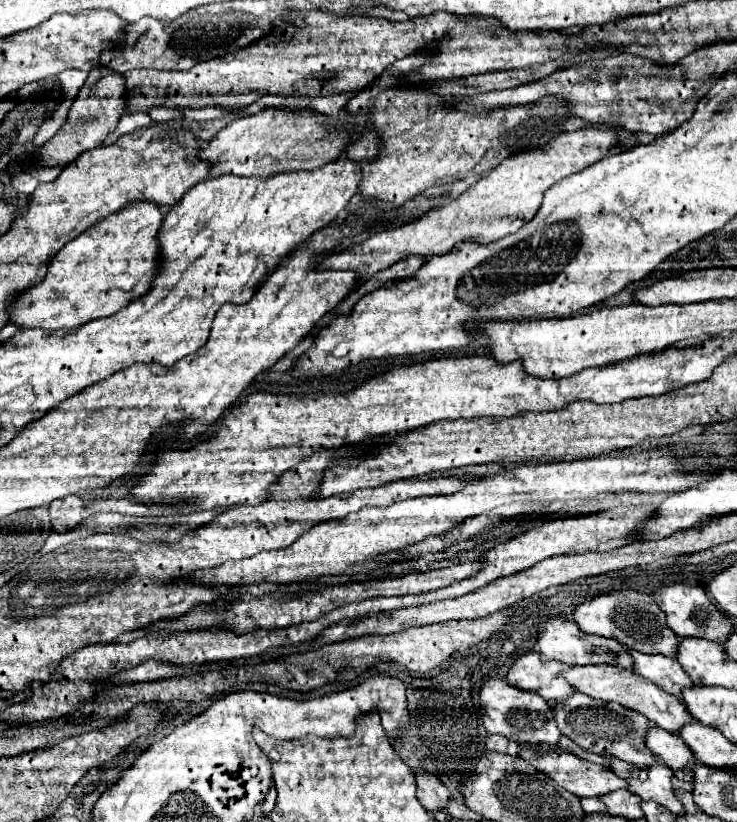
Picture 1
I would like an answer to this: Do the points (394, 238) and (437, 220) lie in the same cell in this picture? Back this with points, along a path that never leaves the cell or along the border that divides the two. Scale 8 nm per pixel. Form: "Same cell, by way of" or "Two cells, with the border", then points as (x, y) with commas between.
Same cell, by way of (417, 235)

